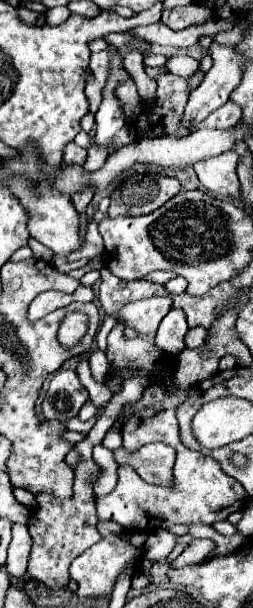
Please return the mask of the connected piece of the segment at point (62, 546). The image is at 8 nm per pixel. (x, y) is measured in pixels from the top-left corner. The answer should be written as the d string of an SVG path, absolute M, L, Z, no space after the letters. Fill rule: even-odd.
M129 379L125 381L125 387L121 395L115 395L107 405L103 415L97 419L95 427L89 431L89 435L75 445L75 449L81 453L81 461L75 467L75 481L73 481L73 497L71 499L53 499L53 495L39 495L39 507L33 511L33 517L37 519L35 525L29 527L29 533L33 537L33 549L29 557L29 577L39 579L49 589L63 589L69 583L69 565L75 557L79 557L87 547L95 545L99 541L97 531L97 515L95 515L95 497L93 497L93 483L101 475L101 467L93 461L93 447L99 445L107 433L109 427L115 425L115 419L125 405L125 401L133 401L143 391L141 379Z

